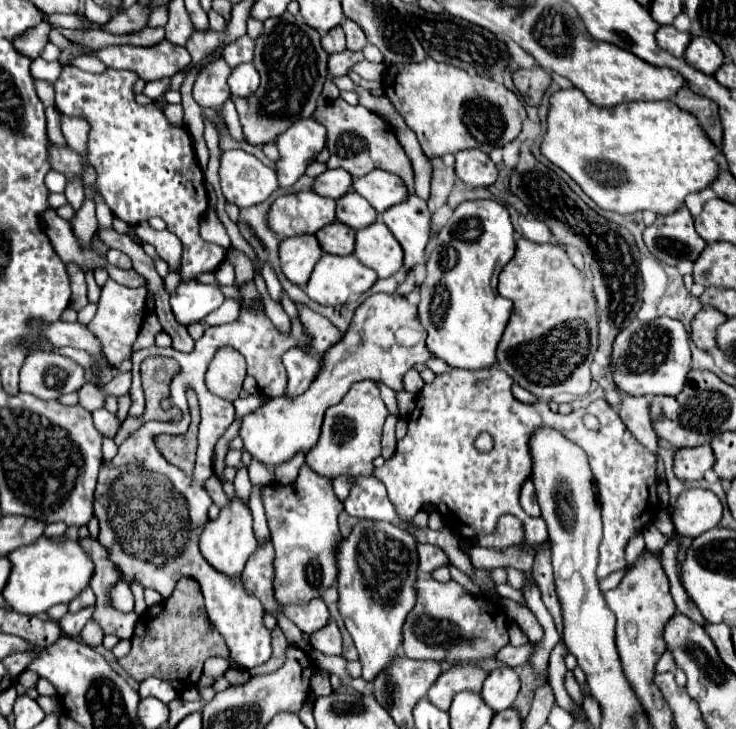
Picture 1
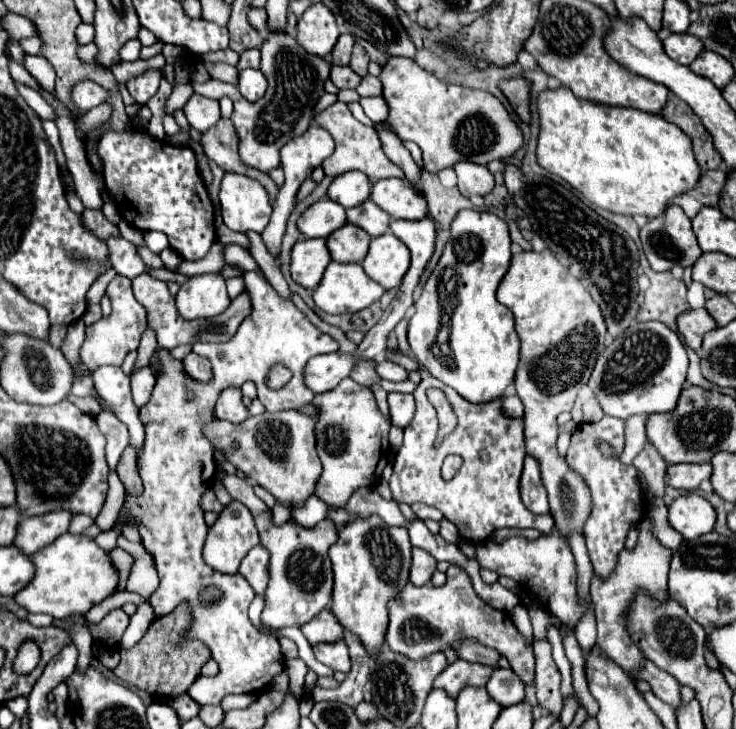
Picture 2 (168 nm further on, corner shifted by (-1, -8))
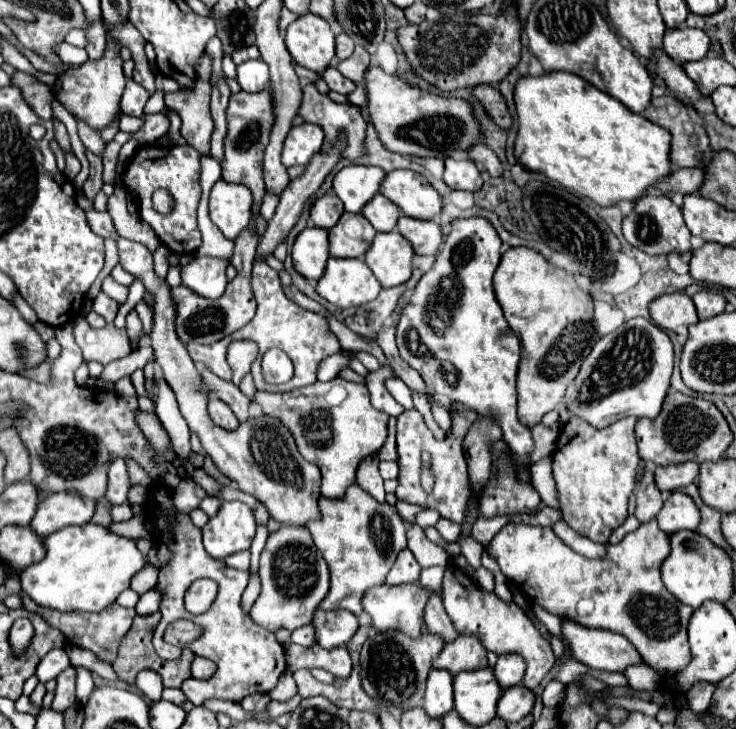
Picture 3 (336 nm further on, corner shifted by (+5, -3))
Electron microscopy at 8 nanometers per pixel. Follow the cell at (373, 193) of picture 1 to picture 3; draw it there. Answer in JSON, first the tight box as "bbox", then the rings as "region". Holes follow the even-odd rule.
{"bbox":[379,171,441,219],"region":[[[391,171],[385,175],[379,193],[391,199],[407,217],[437,219],[441,213],[441,197],[427,179],[413,171]]]}

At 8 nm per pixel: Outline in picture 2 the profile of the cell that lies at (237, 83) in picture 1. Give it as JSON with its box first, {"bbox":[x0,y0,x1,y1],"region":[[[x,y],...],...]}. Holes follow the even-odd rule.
{"bbox":[239,70,267,102],"region":[[[241,70],[239,72],[239,92],[249,102],[259,100],[267,90],[267,78],[261,70]]]}

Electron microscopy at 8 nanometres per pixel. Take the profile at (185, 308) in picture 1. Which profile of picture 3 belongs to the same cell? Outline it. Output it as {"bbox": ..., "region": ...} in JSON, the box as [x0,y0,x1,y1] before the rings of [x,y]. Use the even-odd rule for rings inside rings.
{"bbox":[181,257,229,299],"region":[[[195,257],[181,267],[183,285],[205,299],[219,299],[225,291],[225,267],[229,263],[213,257]]]}

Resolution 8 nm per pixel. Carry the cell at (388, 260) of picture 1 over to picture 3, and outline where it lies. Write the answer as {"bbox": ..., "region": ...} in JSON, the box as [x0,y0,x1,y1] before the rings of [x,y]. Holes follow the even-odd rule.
{"bbox":[365,231,411,287],"region":[[[397,231],[377,233],[365,253],[365,263],[377,275],[381,287],[395,287],[411,277],[411,243]]]}

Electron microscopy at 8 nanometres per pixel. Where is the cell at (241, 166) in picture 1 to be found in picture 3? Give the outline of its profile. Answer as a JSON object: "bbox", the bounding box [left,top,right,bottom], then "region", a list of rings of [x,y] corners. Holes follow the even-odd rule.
{"bbox":[209,179,253,239],"region":[[[219,179],[209,197],[211,221],[223,231],[227,239],[235,239],[251,223],[253,195],[241,183],[227,183]]]}

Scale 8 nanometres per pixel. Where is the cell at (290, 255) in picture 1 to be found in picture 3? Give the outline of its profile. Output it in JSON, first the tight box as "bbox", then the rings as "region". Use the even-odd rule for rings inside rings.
{"bbox":[291,227,329,279],"region":[[[317,227],[303,229],[293,243],[291,257],[297,273],[301,273],[305,279],[319,279],[329,259],[327,231]]]}

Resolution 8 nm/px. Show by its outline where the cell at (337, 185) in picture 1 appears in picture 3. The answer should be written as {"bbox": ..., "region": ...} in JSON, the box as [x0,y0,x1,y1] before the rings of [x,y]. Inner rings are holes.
{"bbox":[333,165,385,213],"region":[[[349,165],[333,179],[333,191],[343,201],[345,211],[359,213],[363,205],[379,191],[385,173],[379,167]]]}

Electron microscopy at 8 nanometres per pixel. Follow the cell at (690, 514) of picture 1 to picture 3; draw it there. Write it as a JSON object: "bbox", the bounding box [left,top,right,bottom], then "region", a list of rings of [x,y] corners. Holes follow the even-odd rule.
{"bbox":[657,491,701,535],"region":[[[673,491],[665,499],[665,503],[657,515],[659,529],[665,531],[667,535],[673,535],[675,531],[681,531],[681,529],[695,531],[699,527],[699,519],[701,519],[699,507],[683,491]]]}

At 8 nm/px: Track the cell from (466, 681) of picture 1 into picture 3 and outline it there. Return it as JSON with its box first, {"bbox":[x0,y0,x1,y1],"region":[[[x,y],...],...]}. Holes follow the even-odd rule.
{"bbox":[433,635,487,675],"region":[[[461,635],[443,647],[435,657],[433,667],[445,667],[451,675],[457,675],[459,671],[475,671],[479,667],[487,667],[487,651],[477,637]]]}

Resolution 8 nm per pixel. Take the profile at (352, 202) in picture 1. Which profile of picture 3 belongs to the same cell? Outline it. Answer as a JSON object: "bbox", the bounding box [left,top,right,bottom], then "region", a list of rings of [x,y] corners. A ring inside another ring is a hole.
{"bbox":[363,193,399,231],"region":[[[377,193],[365,207],[363,217],[377,229],[377,231],[393,231],[399,219],[399,209],[381,193]]]}

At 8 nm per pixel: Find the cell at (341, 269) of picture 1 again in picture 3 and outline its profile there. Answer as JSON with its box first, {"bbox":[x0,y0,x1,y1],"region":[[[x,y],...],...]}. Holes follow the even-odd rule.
{"bbox":[315,257,381,309],"region":[[[329,257],[327,269],[315,289],[331,305],[347,309],[373,301],[381,285],[363,259]]]}

